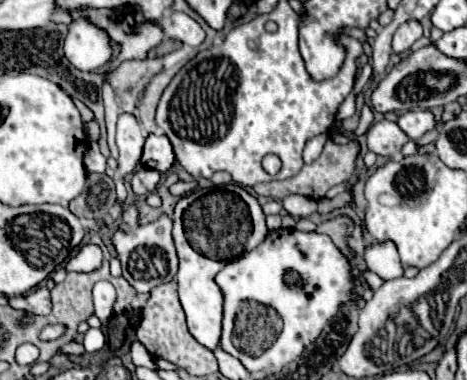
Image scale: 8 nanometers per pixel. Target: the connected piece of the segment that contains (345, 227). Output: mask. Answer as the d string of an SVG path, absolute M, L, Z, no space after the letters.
M335 217L331 221L325 221L317 227L317 233L325 233L333 239L333 243L337 243L337 247L341 249L341 253L345 257L349 257L349 251L347 251L347 239L345 235L353 229L353 221L347 219L347 217Z

